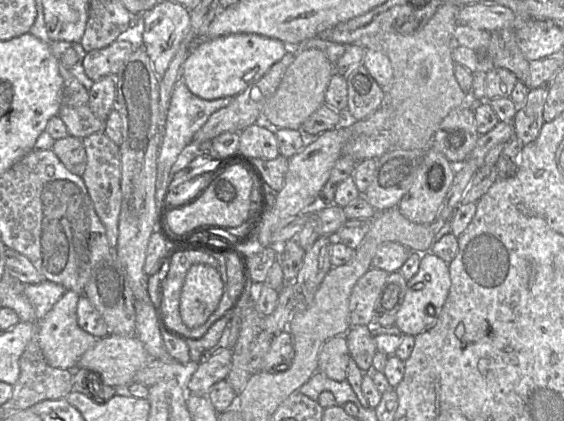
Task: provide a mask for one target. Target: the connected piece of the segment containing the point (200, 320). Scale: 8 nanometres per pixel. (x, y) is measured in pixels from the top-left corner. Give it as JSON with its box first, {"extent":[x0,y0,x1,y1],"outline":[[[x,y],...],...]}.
{"extent":[178,265,223,328],"outline":[[[192,265],[179,293],[178,313],[188,328],[203,325],[217,308],[223,295],[219,272],[210,265]]]}

